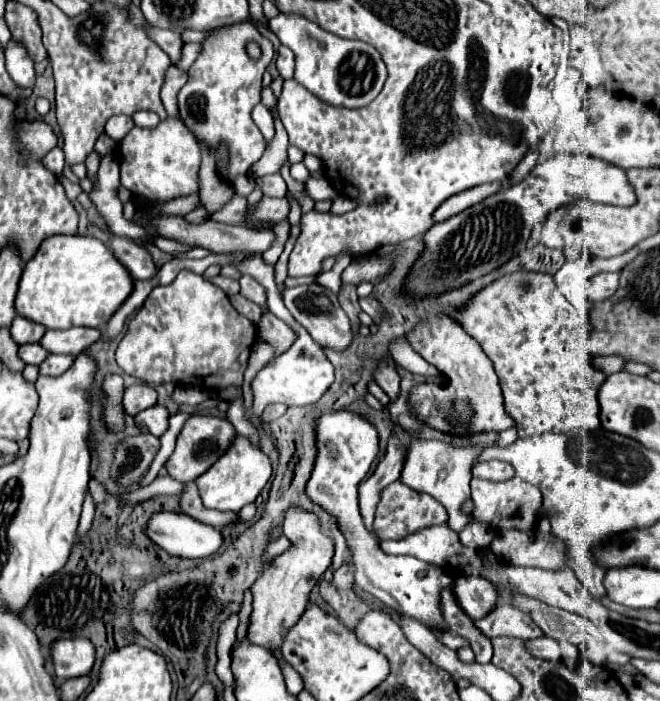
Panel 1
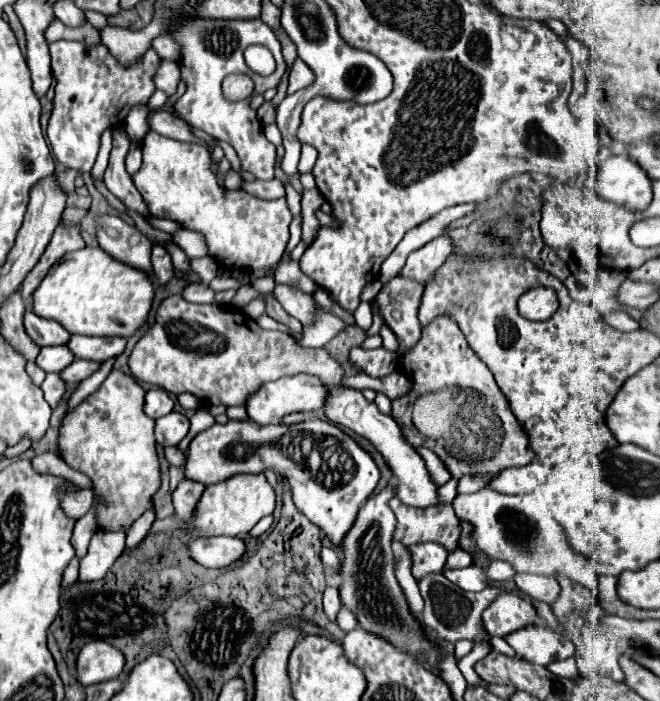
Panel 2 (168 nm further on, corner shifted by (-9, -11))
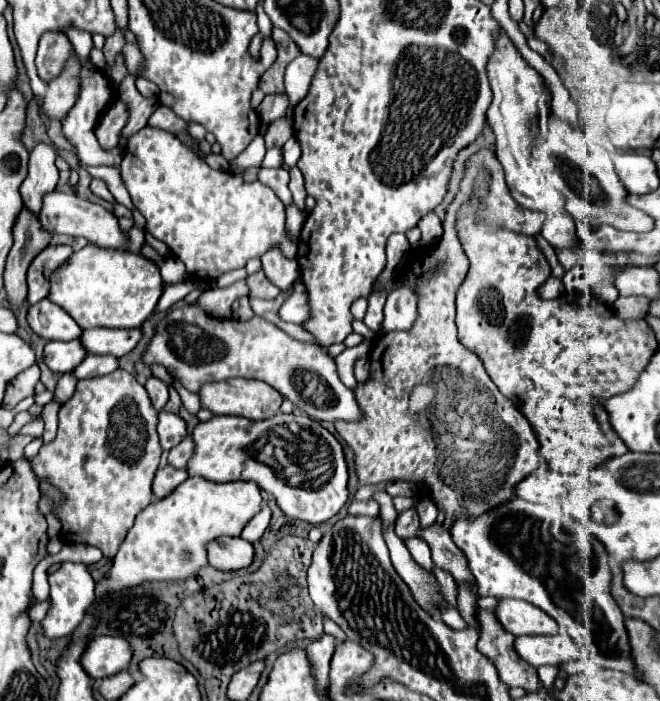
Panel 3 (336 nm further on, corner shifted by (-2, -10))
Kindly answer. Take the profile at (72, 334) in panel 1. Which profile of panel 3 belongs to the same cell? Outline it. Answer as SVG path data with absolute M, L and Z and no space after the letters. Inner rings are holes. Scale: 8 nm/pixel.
M91 328L83 332L81 342L91 354L111 354L121 358L129 354L139 344L141 338L143 338L141 328L131 328L131 330Z

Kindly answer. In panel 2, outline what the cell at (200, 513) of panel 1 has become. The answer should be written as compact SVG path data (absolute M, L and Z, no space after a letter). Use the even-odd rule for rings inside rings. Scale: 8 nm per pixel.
M180 481L176 491L172 493L172 503L176 509L176 517L182 521L190 521L194 519L194 511L196 511L196 503L200 501L200 495L204 493L204 485L194 483L194 481Z

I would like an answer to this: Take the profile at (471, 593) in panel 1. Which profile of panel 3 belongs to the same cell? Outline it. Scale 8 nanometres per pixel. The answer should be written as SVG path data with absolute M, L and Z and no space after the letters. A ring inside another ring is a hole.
M503 598L497 606L497 616L503 628L515 636L555 634L559 630L557 622L549 614L525 600Z

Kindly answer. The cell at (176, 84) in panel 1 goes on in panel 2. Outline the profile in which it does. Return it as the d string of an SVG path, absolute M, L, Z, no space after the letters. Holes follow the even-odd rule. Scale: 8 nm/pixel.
M162 61L160 71L156 73L156 79L154 79L156 89L164 91L166 95L174 95L176 87L178 87L178 81L180 81L180 67L178 67L178 63Z

